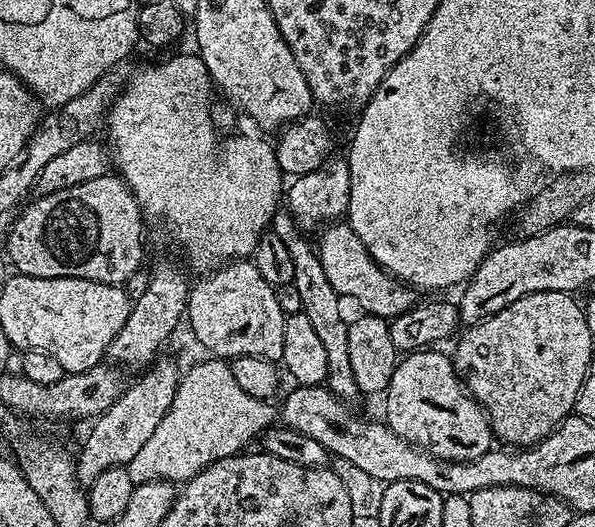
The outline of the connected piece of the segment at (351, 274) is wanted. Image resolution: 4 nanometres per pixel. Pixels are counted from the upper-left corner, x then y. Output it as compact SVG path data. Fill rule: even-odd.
M335 221L324 226L322 231L323 236L320 237L319 243L317 239L321 269L325 269L325 277L329 277L329 285L333 285L333 289L344 300L352 299L359 306L360 312L376 315L388 321L405 313L410 307L416 306L416 288L401 279L396 279L378 263L372 261L371 254L365 249L365 245L361 245L357 233L353 233L350 222Z

